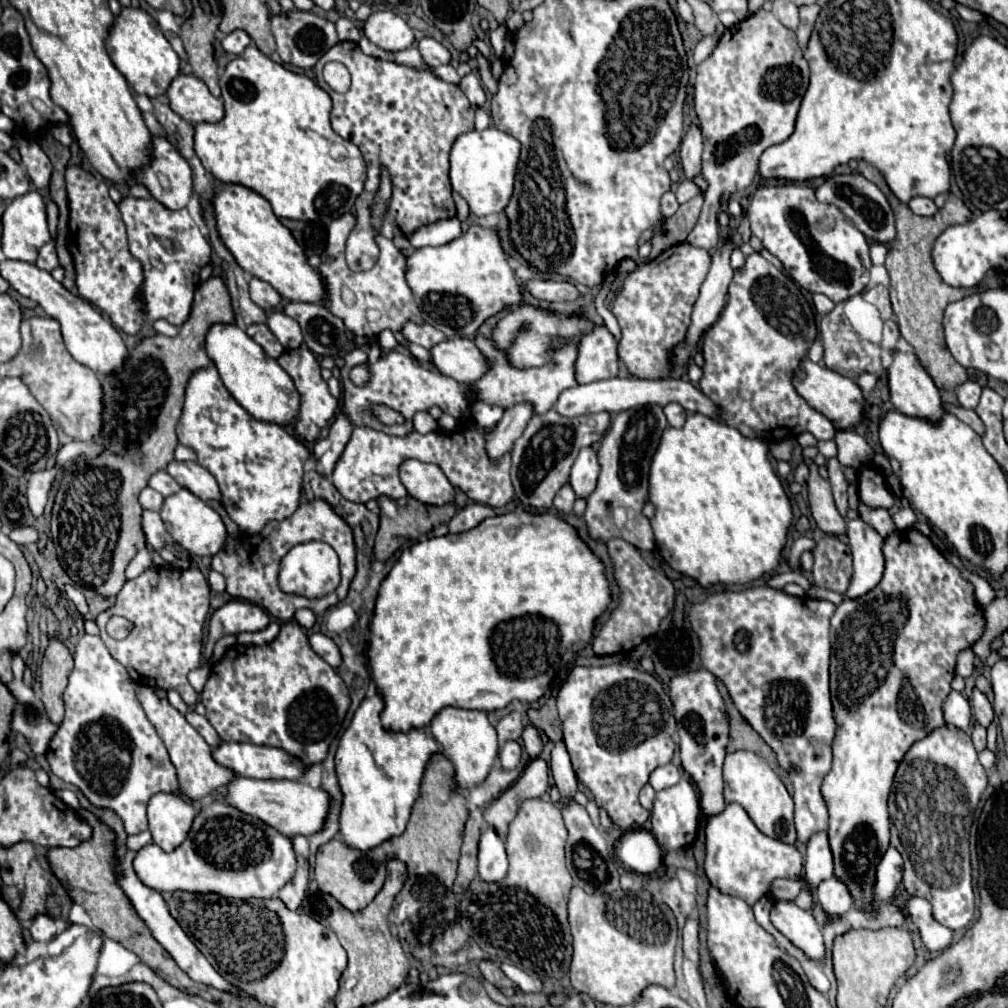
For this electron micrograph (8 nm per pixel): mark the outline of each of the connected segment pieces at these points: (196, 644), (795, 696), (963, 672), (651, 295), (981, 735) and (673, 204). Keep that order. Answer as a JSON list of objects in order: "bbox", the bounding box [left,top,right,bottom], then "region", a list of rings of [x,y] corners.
[{"bbox":[99,567,209,705],"region":[[[149,567],[137,579],[127,581],[127,589],[121,589],[117,595],[115,615],[133,621],[133,631],[123,641],[111,639],[105,631],[105,625],[99,625],[99,631],[113,659],[127,669],[135,683],[175,689],[187,705],[195,705],[199,695],[189,685],[187,673],[197,669],[201,663],[201,639],[207,611],[209,583],[199,569],[177,571],[165,567]]]},{"bbox":[689,587,837,843],"region":[[[771,587],[719,591],[693,605],[689,611],[691,629],[699,635],[703,667],[725,683],[737,711],[775,751],[779,765],[791,777],[797,839],[803,843],[807,843],[813,833],[827,829],[829,817],[821,783],[831,769],[831,743],[837,729],[829,695],[829,619],[833,613],[835,605],[829,601],[793,597]]]},{"bbox":[955,649,975,679],"region":[[[965,649],[965,651],[961,651],[957,655],[957,667],[955,667],[955,671],[957,671],[957,675],[961,675],[965,679],[975,673],[975,655],[973,655],[971,649]]]},{"bbox":[613,243,711,379],"region":[[[679,243],[669,247],[667,251],[663,251],[657,259],[639,265],[633,273],[629,273],[623,281],[623,289],[619,291],[615,305],[613,305],[613,313],[619,321],[621,327],[621,343],[619,343],[619,357],[625,363],[627,371],[639,379],[661,379],[669,373],[667,367],[667,359],[669,359],[669,351],[675,343],[683,341],[689,321],[691,321],[691,311],[693,305],[699,297],[699,287],[707,277],[707,271],[711,267],[711,253],[703,251],[701,247],[691,247],[689,243]]]},{"bbox":[971,723,985,753],"region":[[[975,723],[973,731],[971,731],[971,739],[973,739],[975,749],[981,753],[981,751],[985,749],[985,727],[981,727],[981,725],[977,725],[977,723]]]},{"bbox":[661,191,679,217],"region":[[[672,191],[666,192],[661,198],[661,211],[663,211],[663,217],[671,217],[679,208],[679,203]]]}]

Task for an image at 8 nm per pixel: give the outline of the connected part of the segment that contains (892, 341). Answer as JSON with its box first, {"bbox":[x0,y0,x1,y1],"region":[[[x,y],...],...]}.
{"bbox":[881,319,899,351],"region":[[[893,319],[885,321],[885,329],[883,329],[883,343],[881,343],[883,351],[893,351],[893,349],[895,349],[895,345],[897,345],[897,337],[899,337],[899,329],[897,329],[895,321],[893,321]]]}

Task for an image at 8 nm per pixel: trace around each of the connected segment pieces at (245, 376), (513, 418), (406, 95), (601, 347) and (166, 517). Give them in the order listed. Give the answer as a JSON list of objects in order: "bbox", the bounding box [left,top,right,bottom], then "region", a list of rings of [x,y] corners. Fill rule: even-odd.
[{"bbox":[205,323,299,425],"region":[[[215,323],[207,331],[205,349],[217,367],[227,391],[255,419],[277,425],[289,425],[295,421],[299,409],[299,393],[295,391],[291,377],[243,329],[233,323]]]},{"bbox":[477,403,533,463],"region":[[[521,403],[521,405],[507,409],[503,419],[495,427],[491,429],[477,427],[485,439],[485,451],[493,463],[497,463],[505,453],[511,451],[515,439],[523,433],[527,421],[531,419],[531,413],[533,413],[531,405]]]},{"bbox":[315,41,475,271],"region":[[[343,41],[331,47],[315,65],[317,85],[333,99],[331,125],[341,137],[349,137],[359,147],[367,163],[367,181],[363,193],[357,197],[357,225],[347,239],[347,265],[351,271],[365,271],[373,267],[373,235],[369,225],[369,181],[379,179],[381,167],[389,169],[393,183],[393,197],[387,209],[381,235],[393,239],[397,235],[411,237],[419,227],[439,219],[455,217],[455,201],[449,183],[449,149],[457,135],[473,129],[475,109],[463,91],[439,79],[429,69],[403,67],[395,61],[383,61],[359,51],[357,43]],[[329,61],[343,63],[351,73],[351,87],[347,93],[335,93],[323,81],[323,65]]]},{"bbox":[575,325,619,383],"region":[[[597,325],[593,333],[583,335],[575,361],[577,383],[611,379],[619,373],[617,343],[605,325]]]},{"bbox":[161,489,227,557],"region":[[[181,489],[179,493],[165,497],[163,509],[161,509],[161,519],[163,519],[169,535],[173,537],[173,541],[197,557],[205,557],[205,555],[213,557],[215,553],[221,551],[223,541],[227,537],[221,517],[187,489]]]}]

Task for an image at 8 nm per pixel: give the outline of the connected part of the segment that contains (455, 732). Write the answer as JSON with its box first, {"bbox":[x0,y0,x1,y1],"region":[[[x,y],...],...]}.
{"bbox":[431,707,497,789],"region":[[[445,707],[433,721],[431,721],[431,733],[435,741],[441,745],[443,755],[453,763],[453,779],[459,789],[469,789],[481,785],[491,767],[497,759],[497,733],[495,727],[489,723],[485,711],[467,711],[467,709],[455,709]]]}

